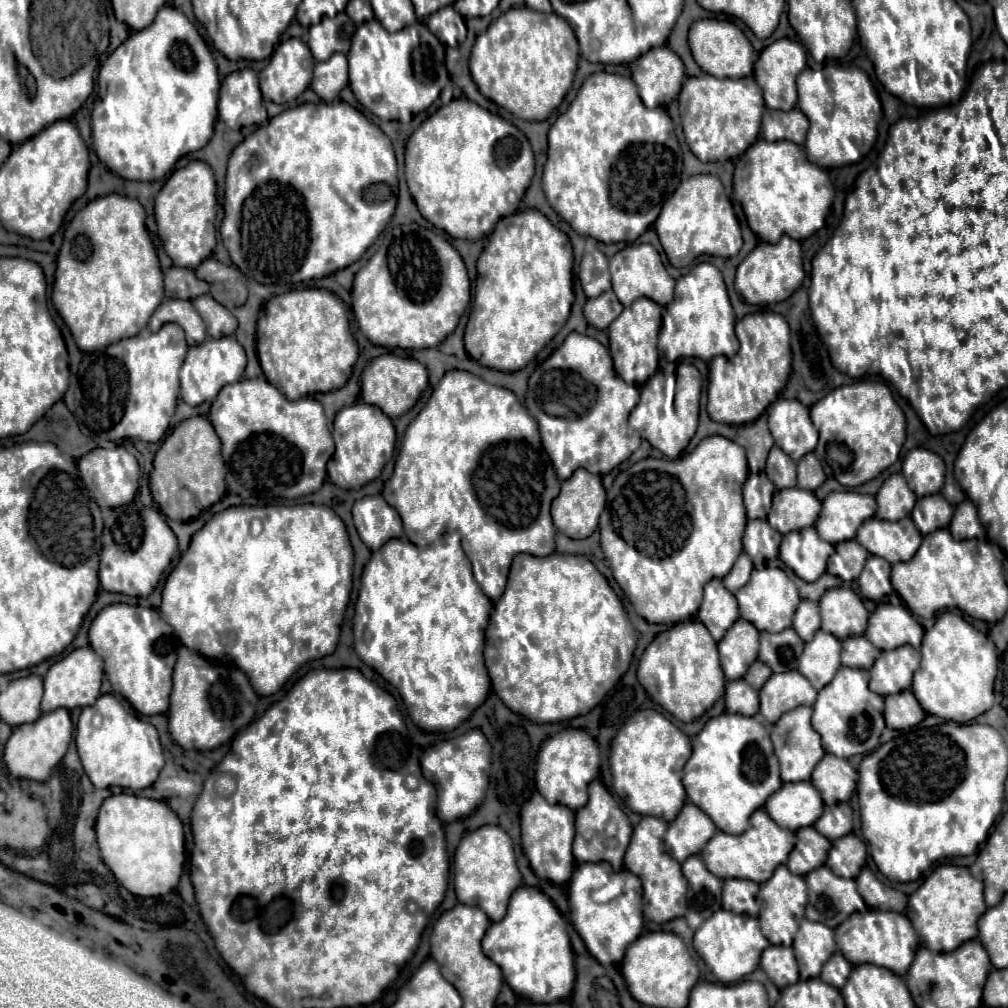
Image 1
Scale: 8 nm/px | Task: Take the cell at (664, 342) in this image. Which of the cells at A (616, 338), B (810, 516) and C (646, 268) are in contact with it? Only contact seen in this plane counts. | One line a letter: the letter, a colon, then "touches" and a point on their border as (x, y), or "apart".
A: touches (658, 333)
B: apart
C: touches (673, 295)

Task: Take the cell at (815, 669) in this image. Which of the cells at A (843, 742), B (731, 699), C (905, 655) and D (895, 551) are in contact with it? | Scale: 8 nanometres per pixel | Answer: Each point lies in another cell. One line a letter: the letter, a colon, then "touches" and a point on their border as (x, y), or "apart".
A: touches (830, 680)
B: apart
C: apart
D: apart

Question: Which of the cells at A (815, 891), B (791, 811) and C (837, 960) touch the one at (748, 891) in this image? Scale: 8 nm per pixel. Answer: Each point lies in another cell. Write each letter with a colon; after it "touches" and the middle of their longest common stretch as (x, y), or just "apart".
A: apart
B: apart
C: apart

